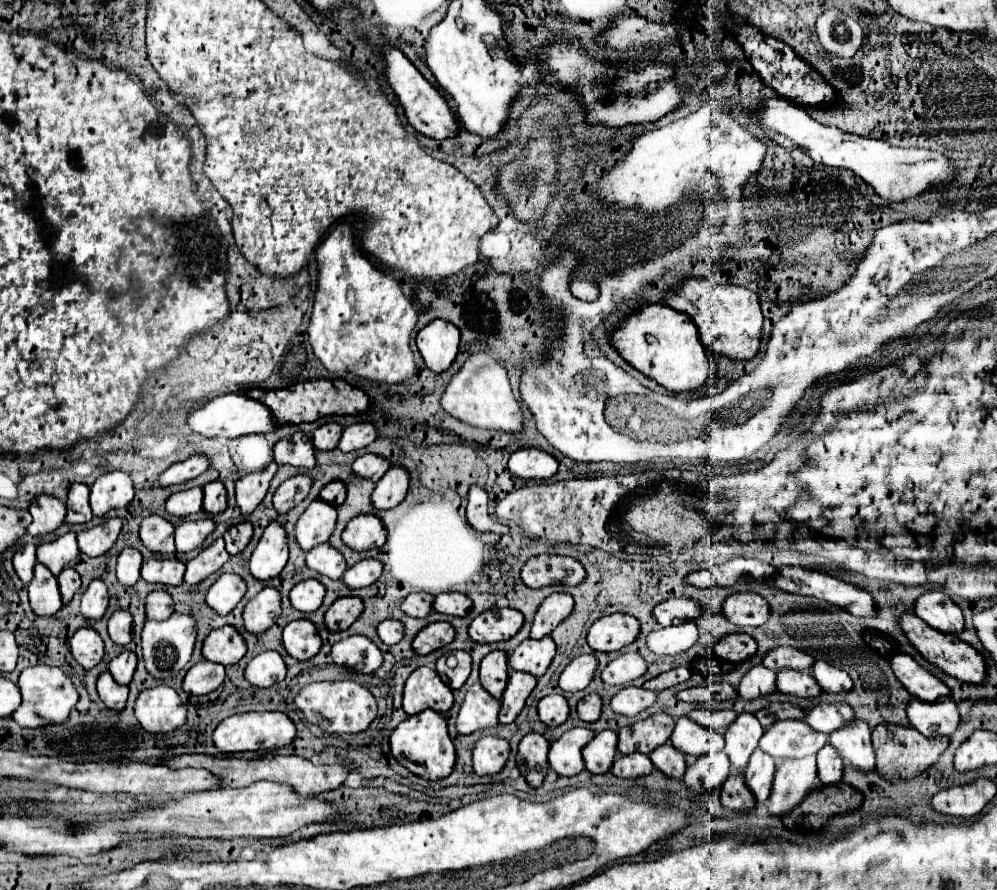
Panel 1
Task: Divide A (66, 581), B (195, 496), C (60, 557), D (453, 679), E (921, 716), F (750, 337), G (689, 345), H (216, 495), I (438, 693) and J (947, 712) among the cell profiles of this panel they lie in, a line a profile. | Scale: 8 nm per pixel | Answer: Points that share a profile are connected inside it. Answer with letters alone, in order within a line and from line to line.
A
B
C
D
E J
F
G
H
I

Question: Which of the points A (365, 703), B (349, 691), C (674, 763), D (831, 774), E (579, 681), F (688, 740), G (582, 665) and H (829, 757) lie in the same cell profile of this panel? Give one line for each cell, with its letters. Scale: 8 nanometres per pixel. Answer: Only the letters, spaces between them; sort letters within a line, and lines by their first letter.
A B
C
D H
E G
F

